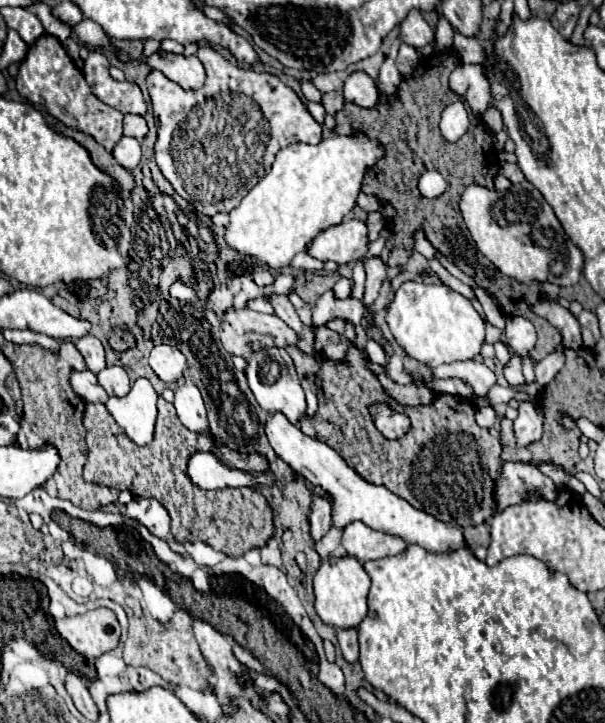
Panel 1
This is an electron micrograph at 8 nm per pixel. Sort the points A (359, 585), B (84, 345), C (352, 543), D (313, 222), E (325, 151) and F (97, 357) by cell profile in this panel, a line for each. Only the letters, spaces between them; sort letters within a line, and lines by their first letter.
A
B F
C
D E

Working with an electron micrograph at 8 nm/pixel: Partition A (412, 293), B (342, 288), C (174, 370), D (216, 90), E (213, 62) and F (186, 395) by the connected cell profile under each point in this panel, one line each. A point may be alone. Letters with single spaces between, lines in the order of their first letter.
A
B
C
D E
F

